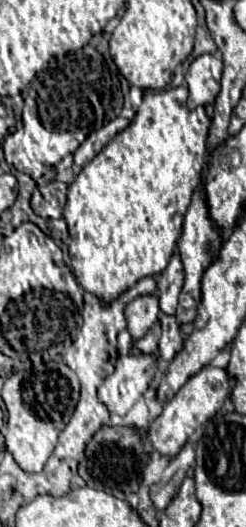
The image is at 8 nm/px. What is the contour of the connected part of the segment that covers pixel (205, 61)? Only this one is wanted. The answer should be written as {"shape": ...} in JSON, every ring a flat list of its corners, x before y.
{"shape":[[203,53,193,59,185,75,189,87,189,99,187,99,189,109,195,109,197,105,215,103,215,97,221,89,221,73,223,73,223,61,219,55]]}

